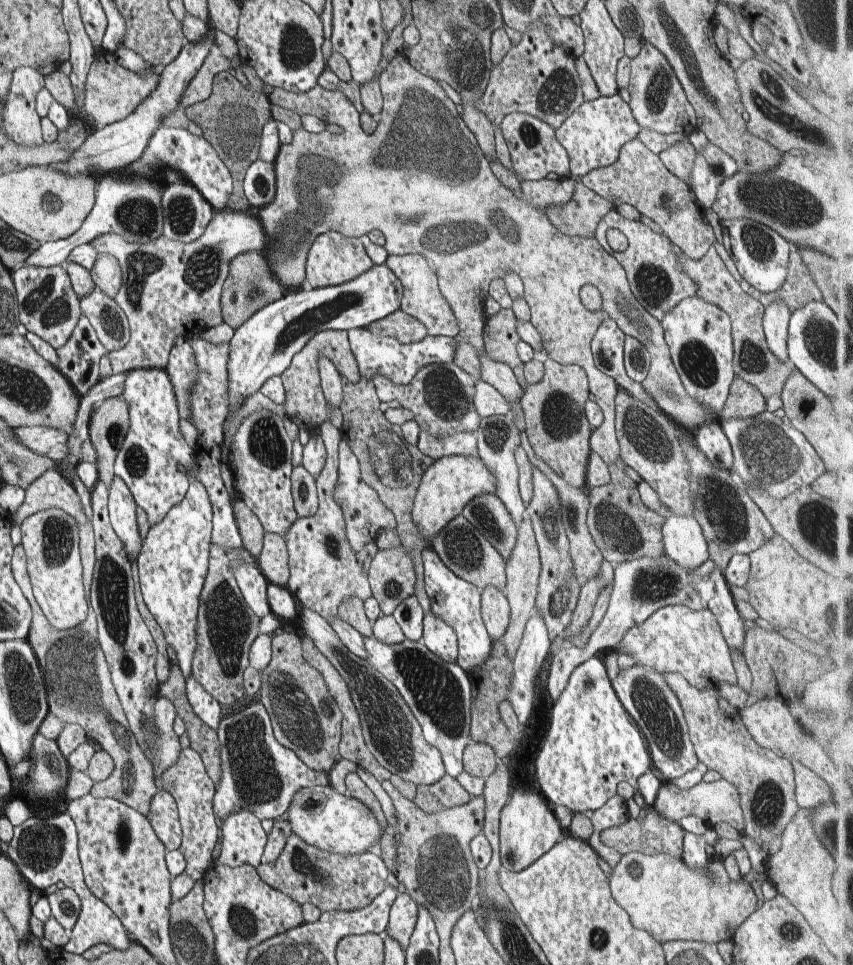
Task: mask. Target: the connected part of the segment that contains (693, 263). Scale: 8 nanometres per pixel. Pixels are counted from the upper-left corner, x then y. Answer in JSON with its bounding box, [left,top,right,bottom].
[671,244,792,399]

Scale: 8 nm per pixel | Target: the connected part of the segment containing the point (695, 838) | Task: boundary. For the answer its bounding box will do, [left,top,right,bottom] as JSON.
[682,827,718,869]

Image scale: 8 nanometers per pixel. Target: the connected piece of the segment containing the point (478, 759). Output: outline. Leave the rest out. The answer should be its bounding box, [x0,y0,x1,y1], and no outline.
[463,742,498,779]

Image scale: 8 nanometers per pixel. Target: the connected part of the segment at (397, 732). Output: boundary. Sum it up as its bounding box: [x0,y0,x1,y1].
[298,607,446,784]

